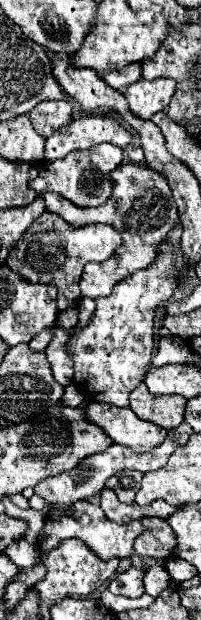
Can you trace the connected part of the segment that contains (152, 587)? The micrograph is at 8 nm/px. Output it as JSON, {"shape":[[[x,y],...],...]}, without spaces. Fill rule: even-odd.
{"shape":[[[155,561],[147,573],[145,573],[145,591],[151,597],[157,597],[165,587],[169,587],[169,575],[165,573],[165,569],[161,567],[159,561]]]}

